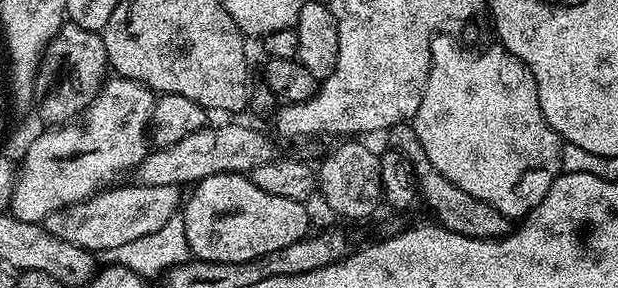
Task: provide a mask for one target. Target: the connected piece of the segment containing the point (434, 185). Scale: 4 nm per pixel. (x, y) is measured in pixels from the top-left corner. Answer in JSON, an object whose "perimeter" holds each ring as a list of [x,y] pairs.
{"perimeter":[[[412,123],[396,124],[393,128],[388,129],[388,136],[390,142],[393,143],[390,145],[396,151],[402,152],[413,164],[417,175],[417,191],[420,199],[423,204],[425,200],[426,206],[433,211],[433,216],[437,219],[434,221],[440,227],[451,230],[455,234],[463,234],[467,238],[479,238],[480,240],[495,240],[509,235],[511,231],[510,217],[497,212],[495,206],[491,206],[479,198],[471,198],[471,194],[459,190],[459,186],[447,182],[447,178],[443,178],[443,174],[439,174],[439,170],[435,170],[431,158],[427,158],[423,146],[415,134]]]}

